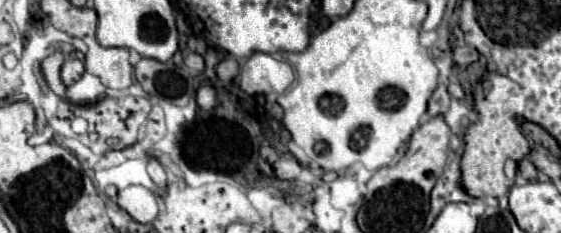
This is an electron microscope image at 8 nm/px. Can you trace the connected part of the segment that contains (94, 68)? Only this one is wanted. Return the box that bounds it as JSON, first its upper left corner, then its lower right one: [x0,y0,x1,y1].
[86,46,132,88]

